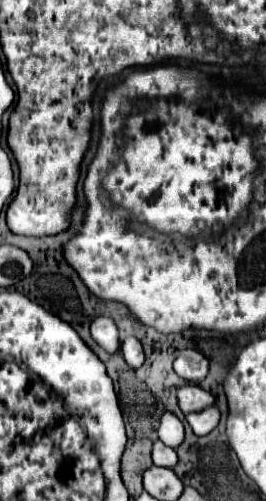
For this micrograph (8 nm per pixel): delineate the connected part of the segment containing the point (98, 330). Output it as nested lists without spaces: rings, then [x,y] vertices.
[[[107,317],[95,319],[91,325],[91,337],[111,355],[119,351],[119,333],[111,319],[107,319]]]

